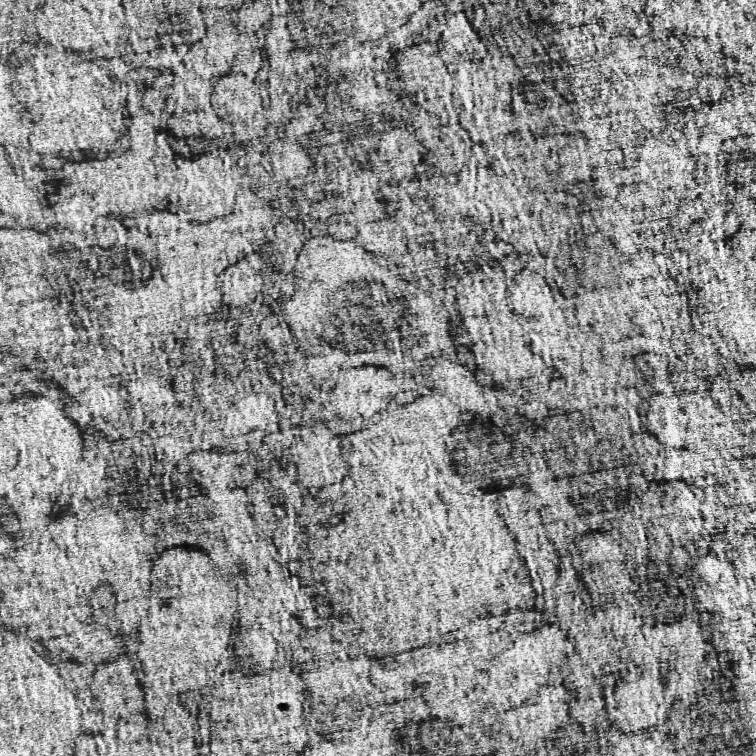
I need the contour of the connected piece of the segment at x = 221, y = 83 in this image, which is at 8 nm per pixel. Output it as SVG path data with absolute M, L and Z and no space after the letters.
M229 71L227 75L219 77L211 89L211 107L223 121L231 125L249 121L261 111L255 75Z

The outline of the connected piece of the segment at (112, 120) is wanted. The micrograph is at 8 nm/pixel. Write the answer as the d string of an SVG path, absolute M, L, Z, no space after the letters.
M59 49L59 51L51 51L49 55L41 55L41 57L31 57L27 61L23 61L19 65L19 69L13 73L13 79L11 79L11 91L15 95L15 99L19 101L19 105L31 115L33 119L33 131L31 131L31 137L29 137L29 145L31 145L31 151L33 153L39 153L39 155L47 155L47 153L61 153L61 151L75 151L75 149L83 149L83 151L101 151L101 149L107 149L113 141L117 141L129 127L131 123L131 114L128 108L126 81L119 80L112 72L110 72L105 66L105 62L108 59L96 57L90 52L81 53L81 51L65 51L65 49Z

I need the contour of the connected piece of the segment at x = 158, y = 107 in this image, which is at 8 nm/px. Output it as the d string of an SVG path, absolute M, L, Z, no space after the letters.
M147 87L141 95L141 103L149 113L161 113L163 105L165 105L165 89L155 89L155 87Z

